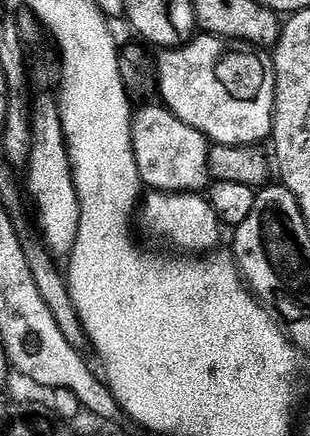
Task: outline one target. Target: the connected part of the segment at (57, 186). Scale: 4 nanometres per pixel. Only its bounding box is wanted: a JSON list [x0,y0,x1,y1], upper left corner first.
[31,104,80,252]

